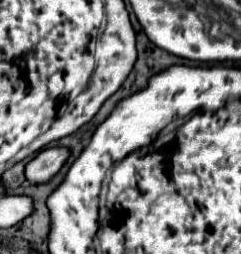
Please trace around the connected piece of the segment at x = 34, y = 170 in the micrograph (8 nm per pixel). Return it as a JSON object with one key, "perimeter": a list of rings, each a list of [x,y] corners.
{"perimeter":[[[49,147],[43,149],[35,159],[31,159],[25,167],[25,175],[31,183],[47,183],[69,159],[71,149],[67,147]]]}

